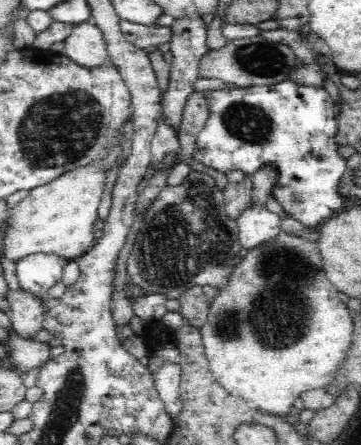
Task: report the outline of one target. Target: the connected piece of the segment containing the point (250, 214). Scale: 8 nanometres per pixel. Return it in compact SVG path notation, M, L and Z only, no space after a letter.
M250 202L235 220L238 225L239 241L246 250L251 250L261 243L269 243L269 240L278 236L282 230L280 215L253 202Z

